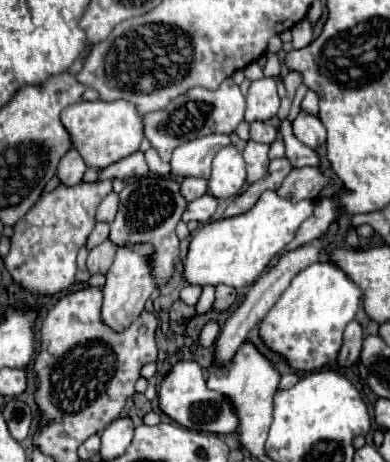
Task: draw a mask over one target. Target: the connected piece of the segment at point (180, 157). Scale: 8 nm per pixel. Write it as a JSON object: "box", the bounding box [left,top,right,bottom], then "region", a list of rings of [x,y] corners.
{"box":[171,134,231,178],"region":[[[209,134],[179,146],[171,158],[171,174],[175,178],[209,178],[211,160],[215,154],[229,146],[231,138],[227,134]]]}

